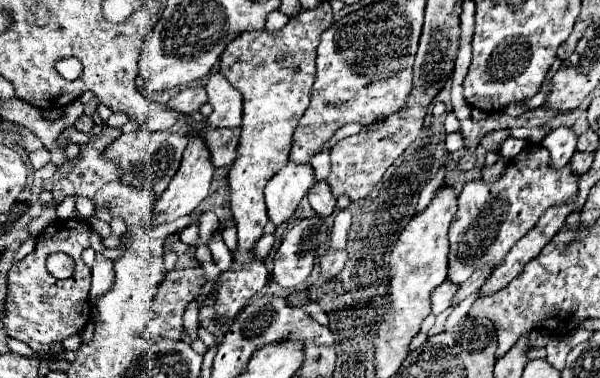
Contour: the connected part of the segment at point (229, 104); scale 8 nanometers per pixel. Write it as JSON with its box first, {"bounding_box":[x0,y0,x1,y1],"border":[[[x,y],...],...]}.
{"bounding_box":[206,74,242,128],"border":[[[212,74],[206,82],[210,104],[214,112],[206,118],[206,124],[214,128],[234,128],[242,122],[242,94],[228,82],[224,74]]]}

